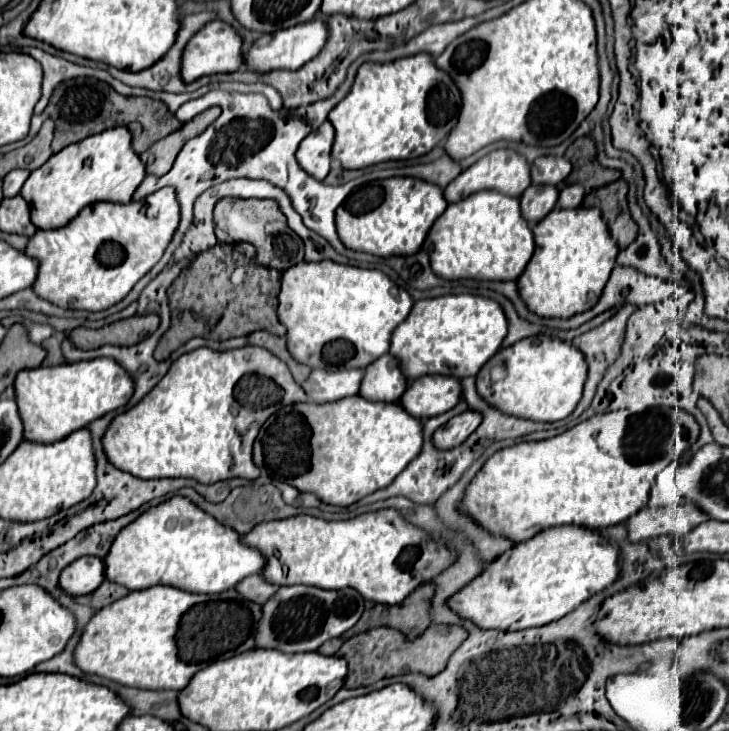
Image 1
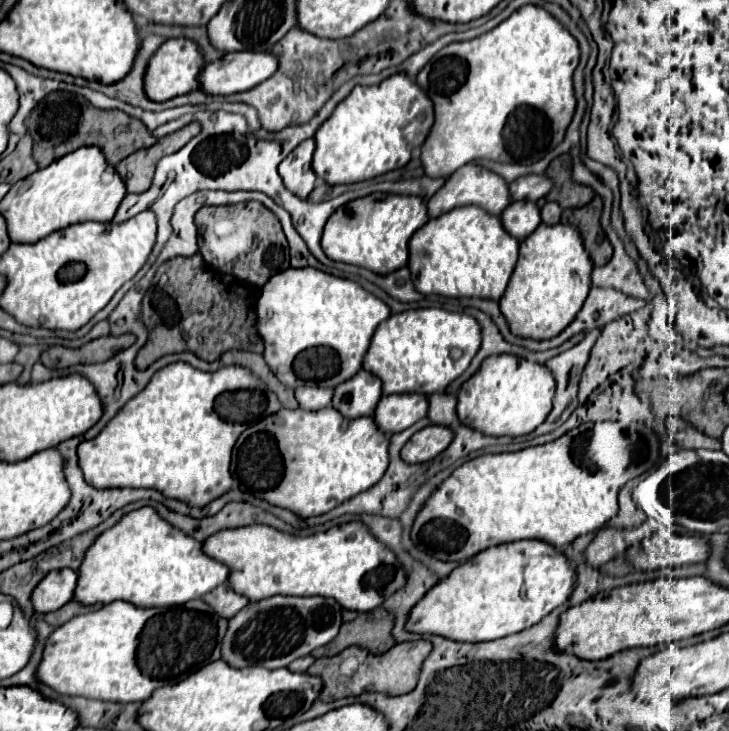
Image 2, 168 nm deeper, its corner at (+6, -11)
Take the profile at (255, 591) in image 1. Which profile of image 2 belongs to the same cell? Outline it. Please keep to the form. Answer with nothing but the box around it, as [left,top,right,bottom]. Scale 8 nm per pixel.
[204,584,250,618]

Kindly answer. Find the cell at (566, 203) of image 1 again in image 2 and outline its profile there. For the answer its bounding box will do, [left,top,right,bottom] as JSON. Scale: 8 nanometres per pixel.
[542,202,562,224]

